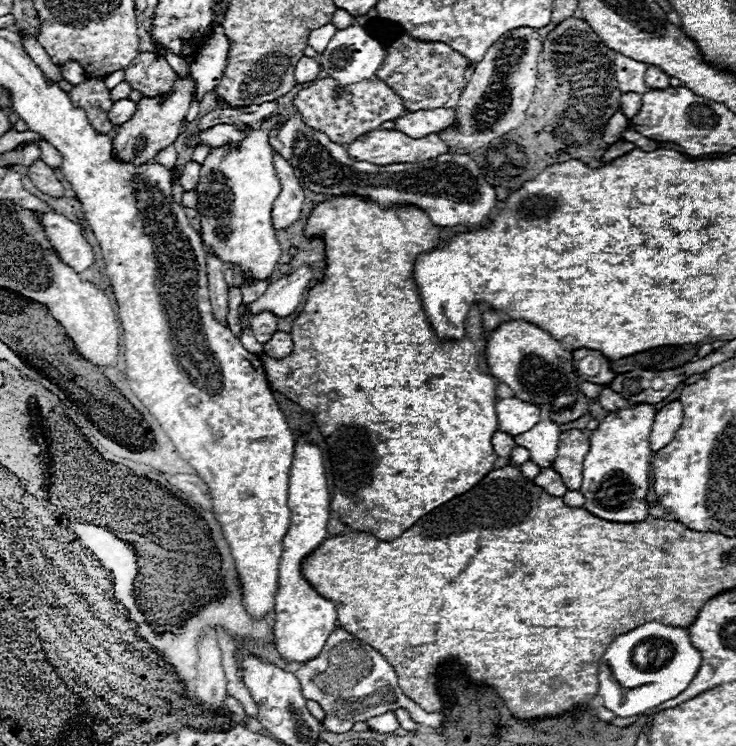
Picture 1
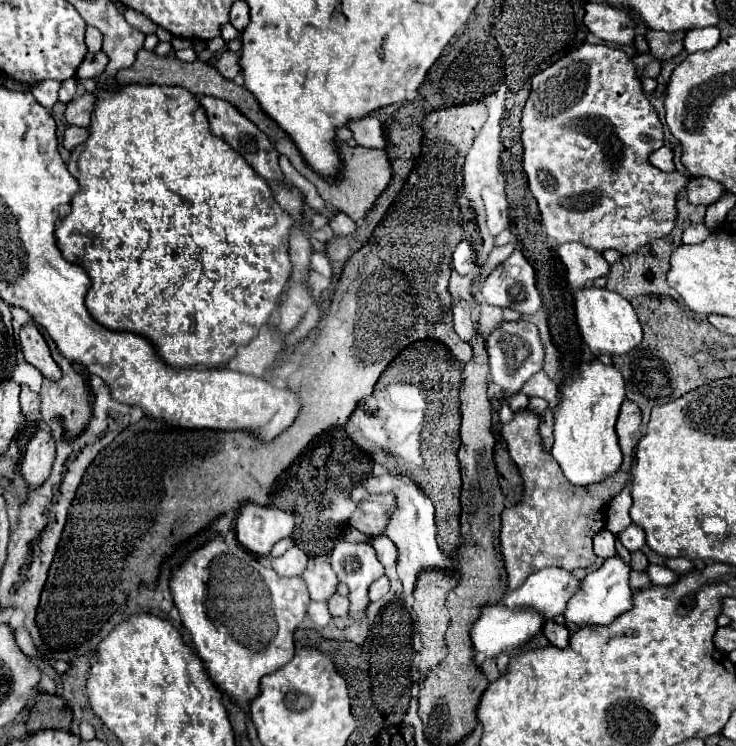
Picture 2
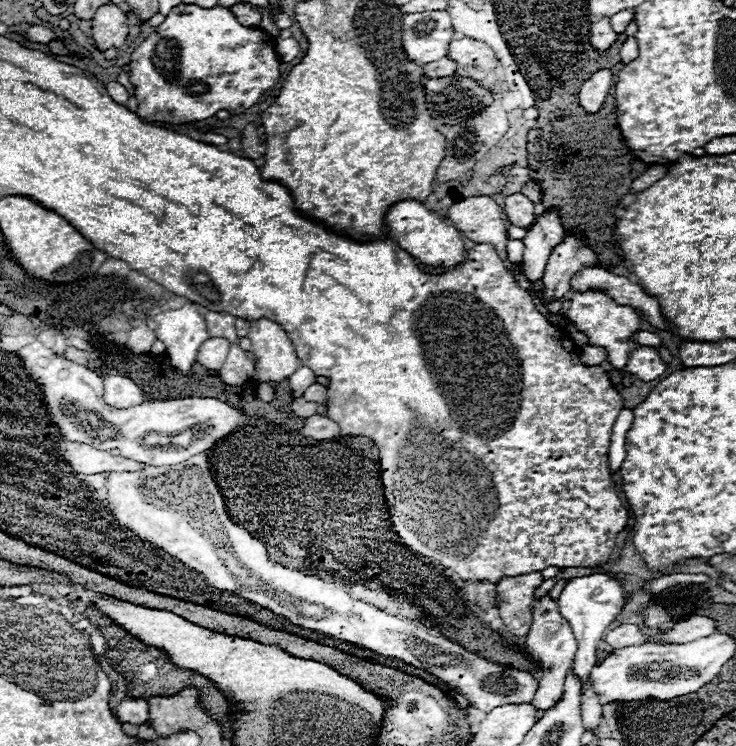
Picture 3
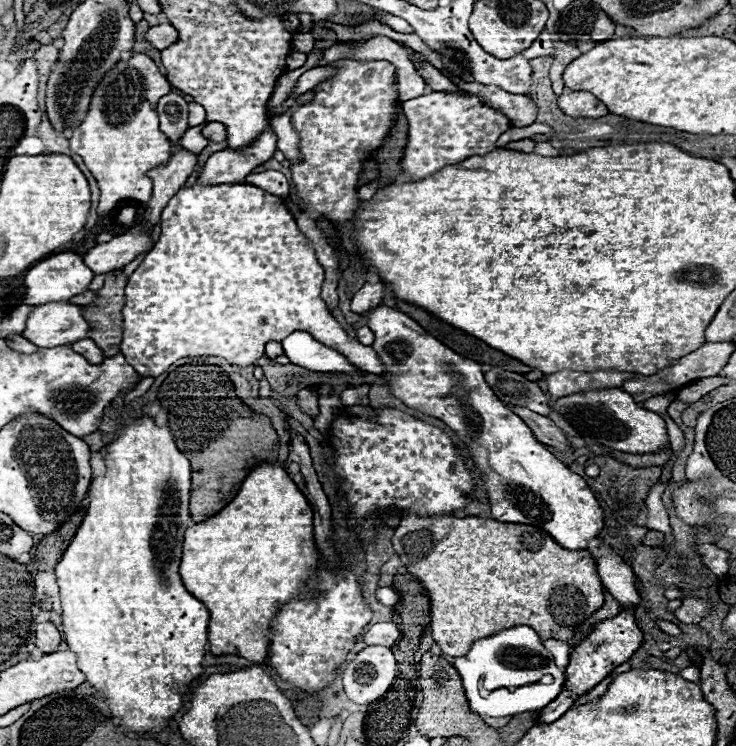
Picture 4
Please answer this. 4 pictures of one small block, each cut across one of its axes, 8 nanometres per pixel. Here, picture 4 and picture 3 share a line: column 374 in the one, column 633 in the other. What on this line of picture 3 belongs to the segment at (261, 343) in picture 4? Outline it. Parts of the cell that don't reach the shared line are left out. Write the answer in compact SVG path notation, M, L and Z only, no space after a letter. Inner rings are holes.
M642 346L632 352L626 370L630 374L636 374L644 382L652 382L666 372L666 364L662 362L662 358L658 356L658 352L654 348Z

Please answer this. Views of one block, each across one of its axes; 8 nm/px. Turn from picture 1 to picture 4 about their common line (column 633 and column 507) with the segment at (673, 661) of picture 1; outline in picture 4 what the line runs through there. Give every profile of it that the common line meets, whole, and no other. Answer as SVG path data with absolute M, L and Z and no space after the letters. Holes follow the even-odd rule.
M516 626L512 630L502 630L502 632L498 632L498 634L490 636L490 638L482 638L482 640L474 642L470 654L454 660L454 668L462 676L464 690L466 690L466 696L468 696L472 712L476 712L480 716L492 716L492 718L502 718L502 716L514 716L514 714L522 714L522 712L542 710L554 698L558 698L558 694L562 694L564 680L566 680L564 672L560 668L556 668L556 664L550 660L550 654L542 646L542 640L528 626ZM508 650L520 650L524 654L542 656L542 658L546 658L546 662L542 662L540 666L530 666L530 664L518 666L516 662L506 662L504 660ZM544 674L552 674L554 682L552 684L542 684L540 678ZM468 686L476 688L476 696L478 698L470 700Z

